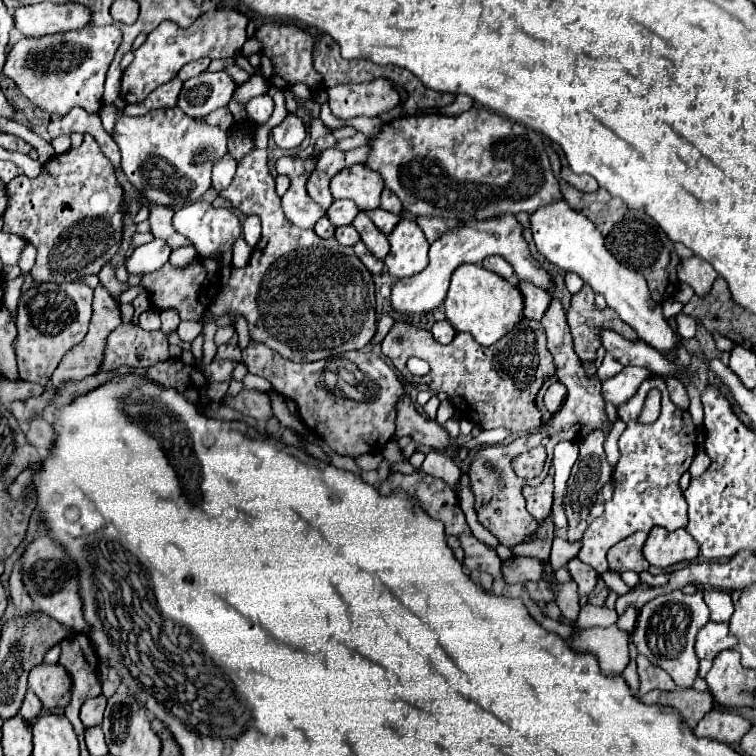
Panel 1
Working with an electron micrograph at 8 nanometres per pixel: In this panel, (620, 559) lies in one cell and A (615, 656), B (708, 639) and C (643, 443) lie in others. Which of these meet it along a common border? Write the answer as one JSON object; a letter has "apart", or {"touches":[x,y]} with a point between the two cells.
{"A":"apart","B":"apart","C":{"touches":[619,541]}}

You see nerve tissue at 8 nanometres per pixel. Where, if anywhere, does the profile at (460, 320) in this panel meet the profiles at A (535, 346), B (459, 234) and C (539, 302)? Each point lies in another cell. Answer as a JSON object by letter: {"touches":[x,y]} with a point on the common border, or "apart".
{"A":{"touches":[494,342]},"B":{"touches":[451,277]},"C":{"touches":[522,298]}}

